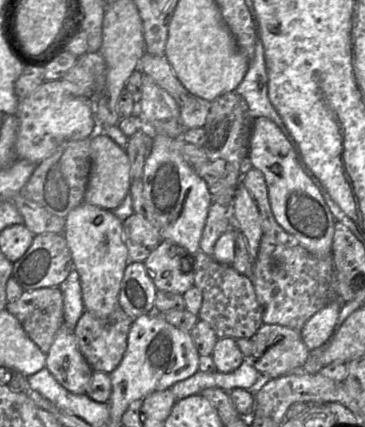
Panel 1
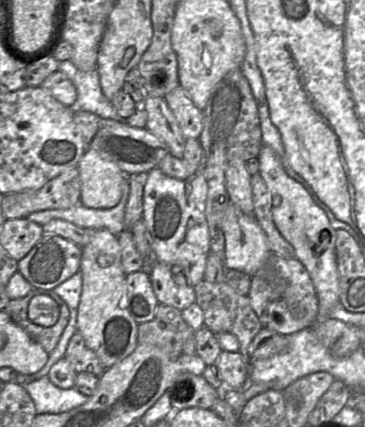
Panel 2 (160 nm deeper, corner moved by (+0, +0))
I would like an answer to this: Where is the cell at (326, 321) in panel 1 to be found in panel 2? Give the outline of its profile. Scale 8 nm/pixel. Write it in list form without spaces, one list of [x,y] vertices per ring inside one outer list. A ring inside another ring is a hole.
[[[263,145],[258,155],[259,174],[264,179],[271,197],[271,213],[277,229],[288,241],[308,271],[317,299],[317,319],[329,319],[332,309],[340,303],[339,273],[336,262],[336,230],[325,211],[313,200],[307,189],[290,177],[280,157],[269,146]]]

